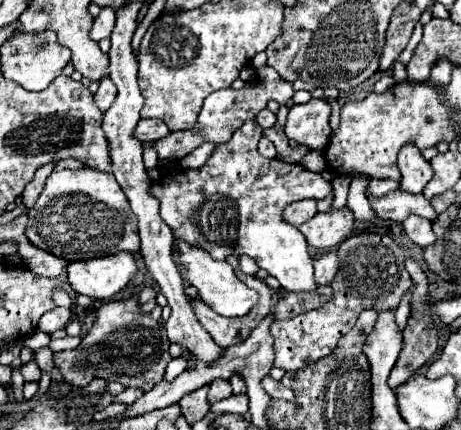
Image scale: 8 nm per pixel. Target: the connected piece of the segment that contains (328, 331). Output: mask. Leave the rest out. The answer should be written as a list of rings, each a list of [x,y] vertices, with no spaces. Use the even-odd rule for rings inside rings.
[[[358,233],[348,237],[338,247],[340,269],[332,281],[332,299],[312,311],[300,313],[288,321],[274,321],[270,333],[274,337],[274,367],[296,371],[304,365],[316,363],[336,349],[338,339],[348,333],[360,311],[364,309],[396,309],[400,297],[410,289],[412,277],[404,267],[404,249],[388,237],[378,233]]]

